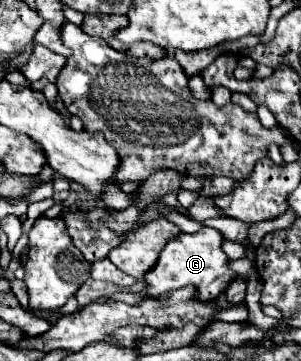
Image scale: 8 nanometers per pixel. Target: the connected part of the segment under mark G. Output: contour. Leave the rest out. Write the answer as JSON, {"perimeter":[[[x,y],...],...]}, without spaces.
{"perimeter":[[[203,227],[197,233],[179,233],[159,253],[157,265],[149,269],[143,275],[145,281],[145,295],[147,297],[161,297],[163,293],[169,293],[173,289],[181,289],[187,285],[195,285],[195,291],[203,299],[217,297],[219,291],[233,279],[237,277],[229,267],[227,267],[227,255],[221,249],[223,235],[217,229]]]}

